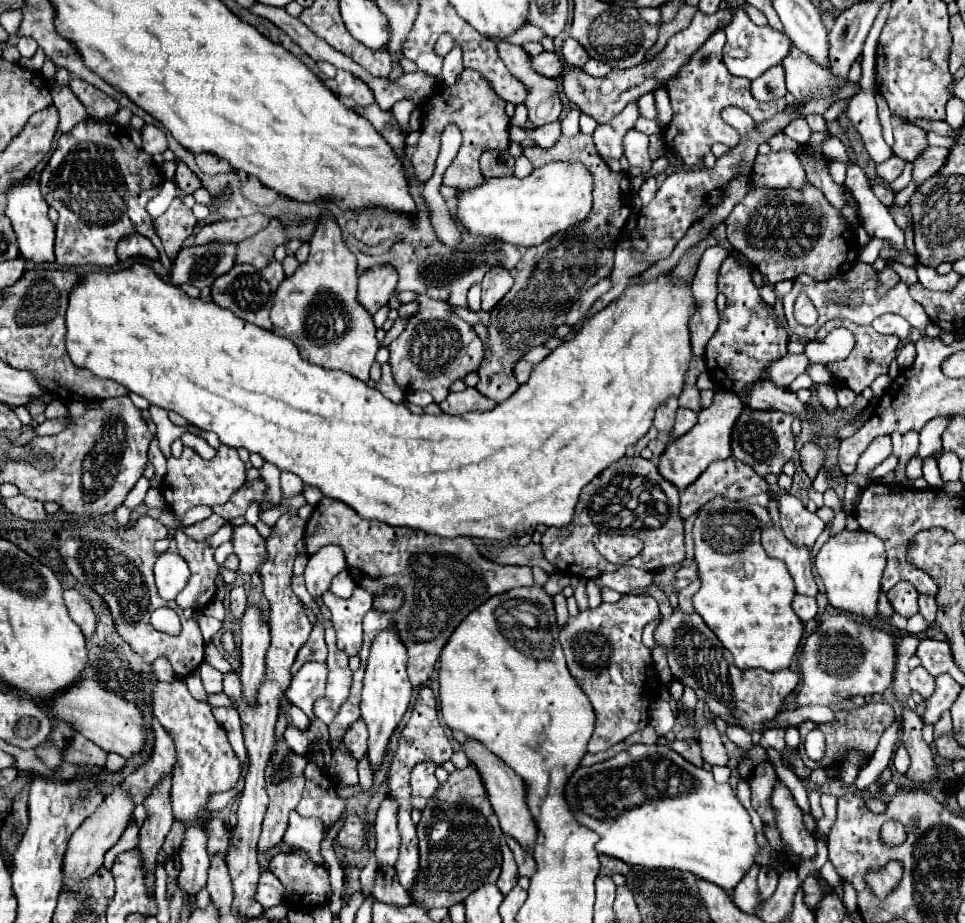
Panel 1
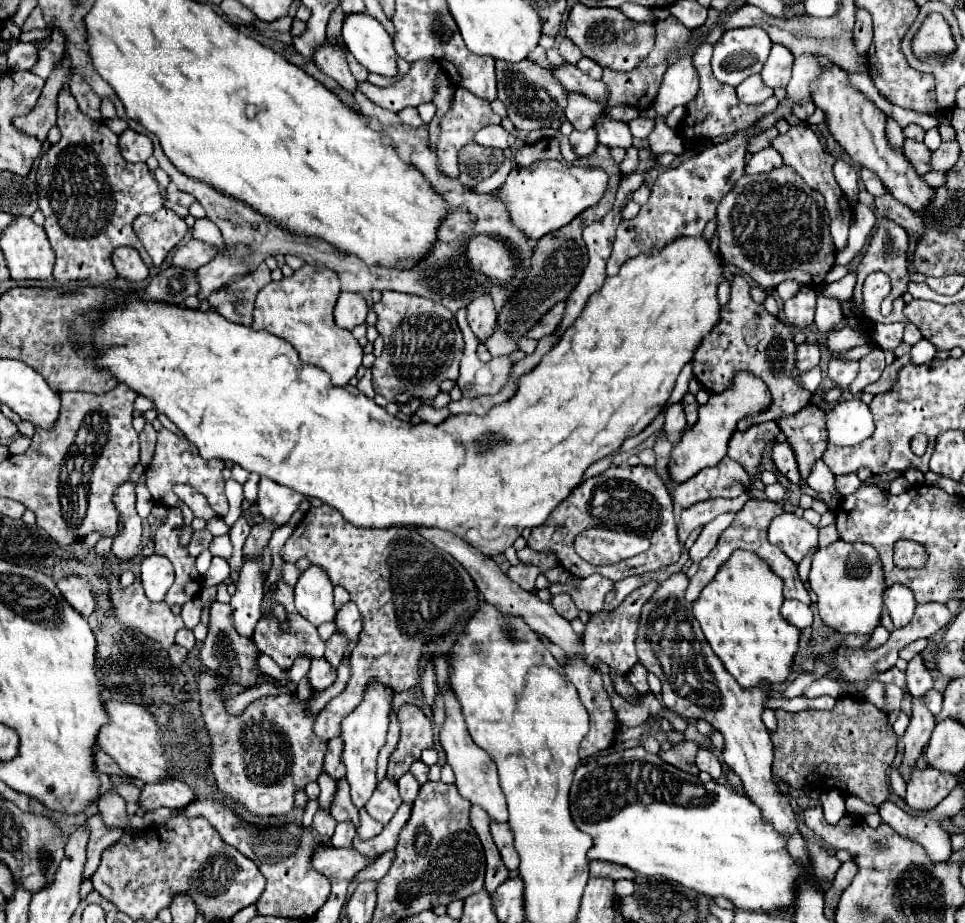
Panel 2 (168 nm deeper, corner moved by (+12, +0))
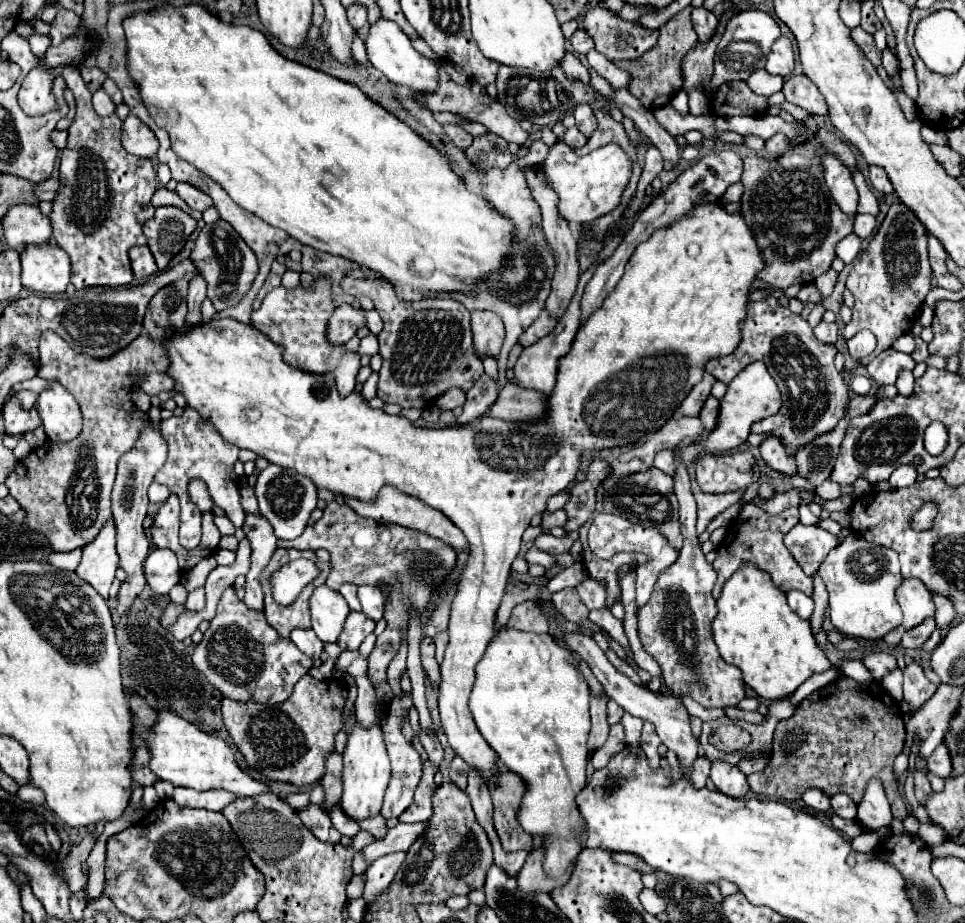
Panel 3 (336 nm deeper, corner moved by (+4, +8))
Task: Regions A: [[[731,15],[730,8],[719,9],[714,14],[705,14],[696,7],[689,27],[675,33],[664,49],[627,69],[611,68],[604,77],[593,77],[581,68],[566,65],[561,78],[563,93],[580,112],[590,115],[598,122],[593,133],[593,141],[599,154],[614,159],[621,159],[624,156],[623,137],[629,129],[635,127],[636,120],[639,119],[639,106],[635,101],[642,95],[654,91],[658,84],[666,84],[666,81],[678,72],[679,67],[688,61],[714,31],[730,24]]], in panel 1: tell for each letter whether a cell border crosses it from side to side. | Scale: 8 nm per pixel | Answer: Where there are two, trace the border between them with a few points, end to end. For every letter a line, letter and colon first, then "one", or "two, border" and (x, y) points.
A: two, border (634, 102), (632, 100), (609, 120), (598, 124)

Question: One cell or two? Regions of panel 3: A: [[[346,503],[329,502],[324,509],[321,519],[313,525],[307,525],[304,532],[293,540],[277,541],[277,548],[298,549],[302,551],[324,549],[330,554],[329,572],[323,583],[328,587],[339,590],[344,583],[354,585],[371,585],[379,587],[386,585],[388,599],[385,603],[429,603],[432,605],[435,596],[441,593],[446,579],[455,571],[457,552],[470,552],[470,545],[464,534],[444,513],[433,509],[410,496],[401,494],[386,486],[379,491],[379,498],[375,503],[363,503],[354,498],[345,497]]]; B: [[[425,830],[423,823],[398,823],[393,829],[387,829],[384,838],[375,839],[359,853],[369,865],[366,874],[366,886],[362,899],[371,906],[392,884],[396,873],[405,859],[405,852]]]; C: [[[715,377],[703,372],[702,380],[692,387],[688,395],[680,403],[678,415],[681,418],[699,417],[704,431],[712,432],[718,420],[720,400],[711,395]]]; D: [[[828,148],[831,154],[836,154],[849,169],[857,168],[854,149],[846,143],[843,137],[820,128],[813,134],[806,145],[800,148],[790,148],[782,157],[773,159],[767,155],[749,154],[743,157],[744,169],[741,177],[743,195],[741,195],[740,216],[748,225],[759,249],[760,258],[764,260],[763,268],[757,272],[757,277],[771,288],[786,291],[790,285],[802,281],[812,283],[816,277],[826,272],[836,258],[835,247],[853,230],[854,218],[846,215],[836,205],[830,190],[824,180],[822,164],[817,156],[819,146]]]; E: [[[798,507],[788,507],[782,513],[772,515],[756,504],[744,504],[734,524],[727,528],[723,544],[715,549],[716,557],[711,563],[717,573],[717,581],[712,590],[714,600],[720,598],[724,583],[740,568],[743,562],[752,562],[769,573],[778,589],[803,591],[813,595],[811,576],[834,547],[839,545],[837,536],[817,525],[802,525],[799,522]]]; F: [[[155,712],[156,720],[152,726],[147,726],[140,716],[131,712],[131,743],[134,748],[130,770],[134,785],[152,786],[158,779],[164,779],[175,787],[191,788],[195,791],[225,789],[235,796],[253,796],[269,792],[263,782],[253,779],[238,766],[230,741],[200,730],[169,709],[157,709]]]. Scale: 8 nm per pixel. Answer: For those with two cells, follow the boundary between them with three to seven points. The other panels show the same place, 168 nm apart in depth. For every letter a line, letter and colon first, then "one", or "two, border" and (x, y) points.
A: two, border (345, 503), (360, 514), (378, 522), (400, 524), (439, 538), (456, 552)
B: two, border (404, 852), (399, 851), (385, 854), (382, 857), (378, 857), (369, 866)
C: two, border (710, 393), (699, 410), (699, 416)
D: one
E: two, border (798, 522), (783, 536), (782, 542), (799, 566), (810, 576)
F: two, border (134, 747), (138, 743), (142, 743), (147, 748), (149, 768), (159, 778)

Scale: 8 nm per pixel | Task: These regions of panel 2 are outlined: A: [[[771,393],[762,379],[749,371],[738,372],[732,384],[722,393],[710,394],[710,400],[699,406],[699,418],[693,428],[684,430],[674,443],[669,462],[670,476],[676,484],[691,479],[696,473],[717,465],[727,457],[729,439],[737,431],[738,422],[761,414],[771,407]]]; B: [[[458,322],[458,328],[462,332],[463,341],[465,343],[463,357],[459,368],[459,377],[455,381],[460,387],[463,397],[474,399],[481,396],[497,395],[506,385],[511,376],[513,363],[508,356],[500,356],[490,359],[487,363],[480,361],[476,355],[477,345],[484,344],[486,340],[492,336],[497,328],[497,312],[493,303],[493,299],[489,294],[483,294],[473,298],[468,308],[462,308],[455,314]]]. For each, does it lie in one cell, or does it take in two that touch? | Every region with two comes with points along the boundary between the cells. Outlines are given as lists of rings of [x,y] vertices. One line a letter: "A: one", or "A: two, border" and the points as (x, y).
A: one
B: two, border (465, 308), (468, 326), (478, 343)

